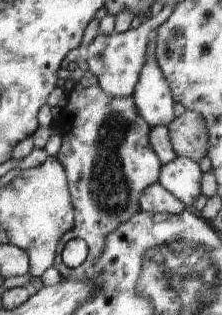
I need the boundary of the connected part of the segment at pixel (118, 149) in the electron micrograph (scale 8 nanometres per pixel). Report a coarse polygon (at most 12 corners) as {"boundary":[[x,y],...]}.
{"boundary":[[89,70],[68,94],[56,158],[86,260],[141,210],[164,165],[132,97]]}

